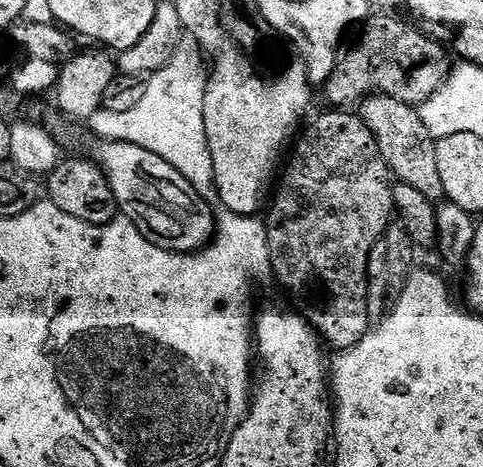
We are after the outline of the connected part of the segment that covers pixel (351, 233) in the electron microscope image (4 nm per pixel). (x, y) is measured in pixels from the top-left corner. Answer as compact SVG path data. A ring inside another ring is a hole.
M329 110L323 116L318 116L314 121L311 119L305 125L304 131L297 137L293 145L294 157L290 160L290 165L281 173L282 185L277 185L276 191L272 196L272 203L269 205L270 216L268 215L268 246L270 247L270 267L272 269L273 279L278 279L282 283L282 288L288 295L294 299L293 307L297 309L300 315L314 327L314 331L327 345L330 344L334 350L351 348L356 346L366 337L367 332L371 331L372 321L368 312L368 286L369 286L369 255L372 254L372 248L376 246L378 240L385 237L388 229L391 227L392 217L395 215L394 210L394 184L392 183L392 173L389 166L384 162L380 154L380 146L376 146L376 138L372 130L362 121L361 115L355 114L350 110Z

